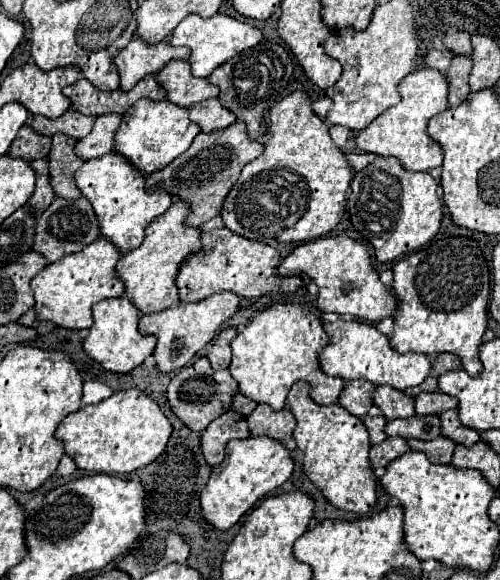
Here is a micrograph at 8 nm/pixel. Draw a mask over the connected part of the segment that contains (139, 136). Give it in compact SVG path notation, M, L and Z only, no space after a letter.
M140 99L124 113L124 119L116 129L114 151L126 157L144 175L152 175L170 165L178 155L182 155L198 133L200 127L188 121L188 109L172 105L170 101L154 103L148 99Z

